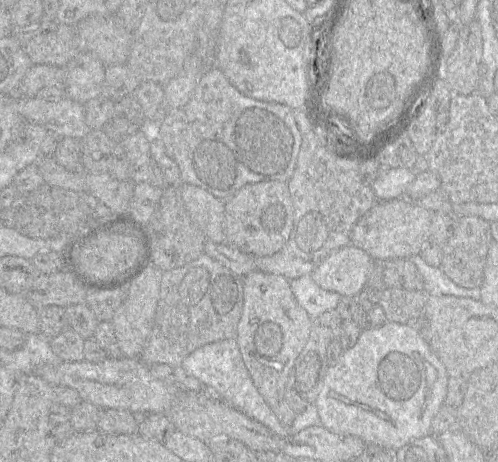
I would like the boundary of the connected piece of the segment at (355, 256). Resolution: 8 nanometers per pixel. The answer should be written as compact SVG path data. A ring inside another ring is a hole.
M348 244L330 253L310 275L324 290L356 297L366 286L374 262L364 250Z

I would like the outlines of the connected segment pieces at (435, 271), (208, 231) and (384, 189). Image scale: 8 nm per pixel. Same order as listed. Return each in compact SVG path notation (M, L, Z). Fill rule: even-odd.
M419 254L408 259L417 267L423 279L423 291L427 295L455 296L470 298L479 301L481 299L480 288L467 289L455 284L448 278L440 267L428 265Z
M183 183L180 190L192 222L204 233L207 240L227 244L224 233L225 203L193 184Z
M380 165L378 176L371 184L377 201L405 197L406 189L415 176L410 169L402 165L396 168Z

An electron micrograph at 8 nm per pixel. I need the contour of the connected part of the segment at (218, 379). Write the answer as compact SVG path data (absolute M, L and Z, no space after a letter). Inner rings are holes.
M235 338L197 348L183 360L181 368L187 375L193 376L203 384L206 390L202 394L215 395L249 418L260 422L280 437L296 434L308 427L321 426L321 420L315 405L308 406L302 413L296 415L291 426L285 426L278 420L255 387L243 362Z

